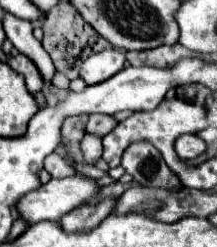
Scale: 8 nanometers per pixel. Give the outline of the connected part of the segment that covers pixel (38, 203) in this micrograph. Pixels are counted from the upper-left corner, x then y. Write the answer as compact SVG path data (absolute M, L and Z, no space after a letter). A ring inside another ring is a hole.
M78 172L74 178L50 180L38 190L26 194L26 198L18 202L18 214L28 226L42 220L58 222L64 214L78 208L82 202L88 202L96 192L96 180L90 180Z

